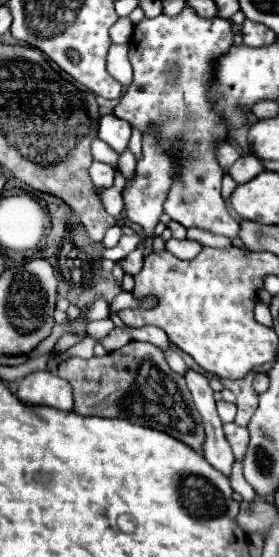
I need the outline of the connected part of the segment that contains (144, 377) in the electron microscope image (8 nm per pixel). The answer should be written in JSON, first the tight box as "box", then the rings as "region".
{"box":[58,340,202,452],"region":[[[132,340],[126,346],[108,352],[106,356],[92,356],[88,360],[72,356],[58,366],[58,376],[68,380],[72,386],[76,414],[122,418],[138,426],[166,432],[190,448],[202,452],[202,416],[194,416],[194,404],[182,374],[168,366],[158,346]]]}

